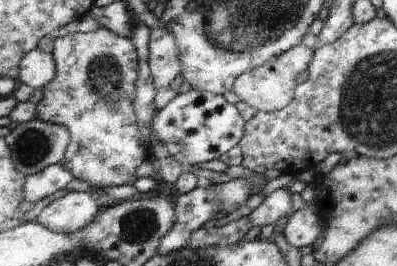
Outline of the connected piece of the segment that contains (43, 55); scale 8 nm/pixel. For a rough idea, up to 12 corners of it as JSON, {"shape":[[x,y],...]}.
{"shape":[[34,49],[21,61],[19,79],[35,90],[56,76],[47,49]]}

